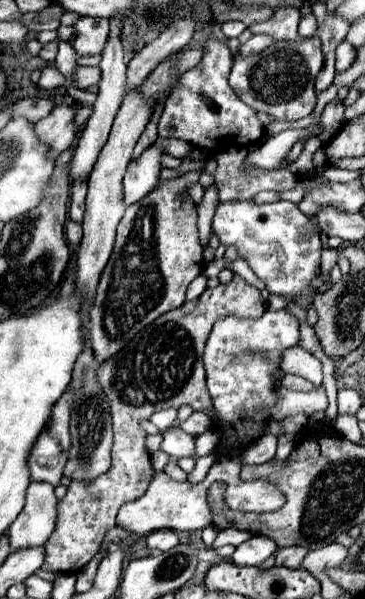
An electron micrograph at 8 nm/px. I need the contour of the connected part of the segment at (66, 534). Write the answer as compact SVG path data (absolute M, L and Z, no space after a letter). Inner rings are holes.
M233 276L233 280L229 284L219 284L217 288L207 288L197 300L185 302L177 310L163 314L161 318L157 318L157 322L153 322L145 330L141 330L141 334L135 334L129 340L129 346L125 346L125 350L121 350L121 354L115 354L113 358L101 362L95 368L97 382L111 404L111 418L113 418L113 452L111 452L111 456L113 456L113 464L111 464L109 472L105 472L103 476L99 476L97 480L93 480L89 484L75 482L75 480L69 484L65 498L59 500L59 504L57 504L57 522L55 522L53 534L49 536L49 540L45 544L45 562L41 566L43 570L47 570L47 572L79 572L99 552L103 536L107 534L107 530L117 526L115 518L117 518L119 508L129 500L141 498L141 494L145 494L145 490L149 488L149 482L153 480L155 470L151 466L151 456L149 456L147 446L145 446L147 432L141 428L141 424L139 424L141 420L149 420L149 416L153 416L157 410L171 408L171 406L173 408L191 406L195 412L203 412L211 420L217 418L217 412L213 410L211 396L207 396L205 368L203 368L203 350L205 350L205 342L211 334L211 328L217 322L217 318L223 318L229 314L239 316L239 318L259 318L263 312L265 312L265 304L261 300L259 290L255 286L249 286L241 276Z

